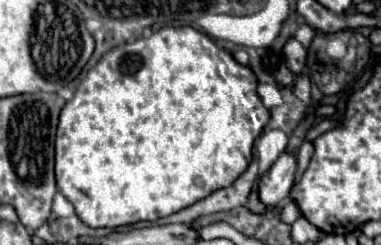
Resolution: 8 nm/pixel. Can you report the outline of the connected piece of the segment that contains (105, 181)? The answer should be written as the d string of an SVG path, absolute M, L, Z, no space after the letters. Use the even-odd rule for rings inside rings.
M182 26L182 28L162 28L154 32L150 38L138 38L134 42L120 44L106 52L98 64L86 74L86 78L78 84L74 98L66 102L66 106L60 112L60 124L56 132L56 184L58 190L72 202L78 218L88 224L90 228L116 228L116 226L126 226L126 224L136 224L140 220L158 220L162 216L170 216L176 210L182 210L204 196L208 196L212 190L226 188L230 186L250 164L252 160L252 146L256 136L262 132L266 122L270 120L270 110L262 104L258 92L256 92L256 74L248 68L242 66L234 60L234 56L218 48L216 42L192 28L192 26Z

